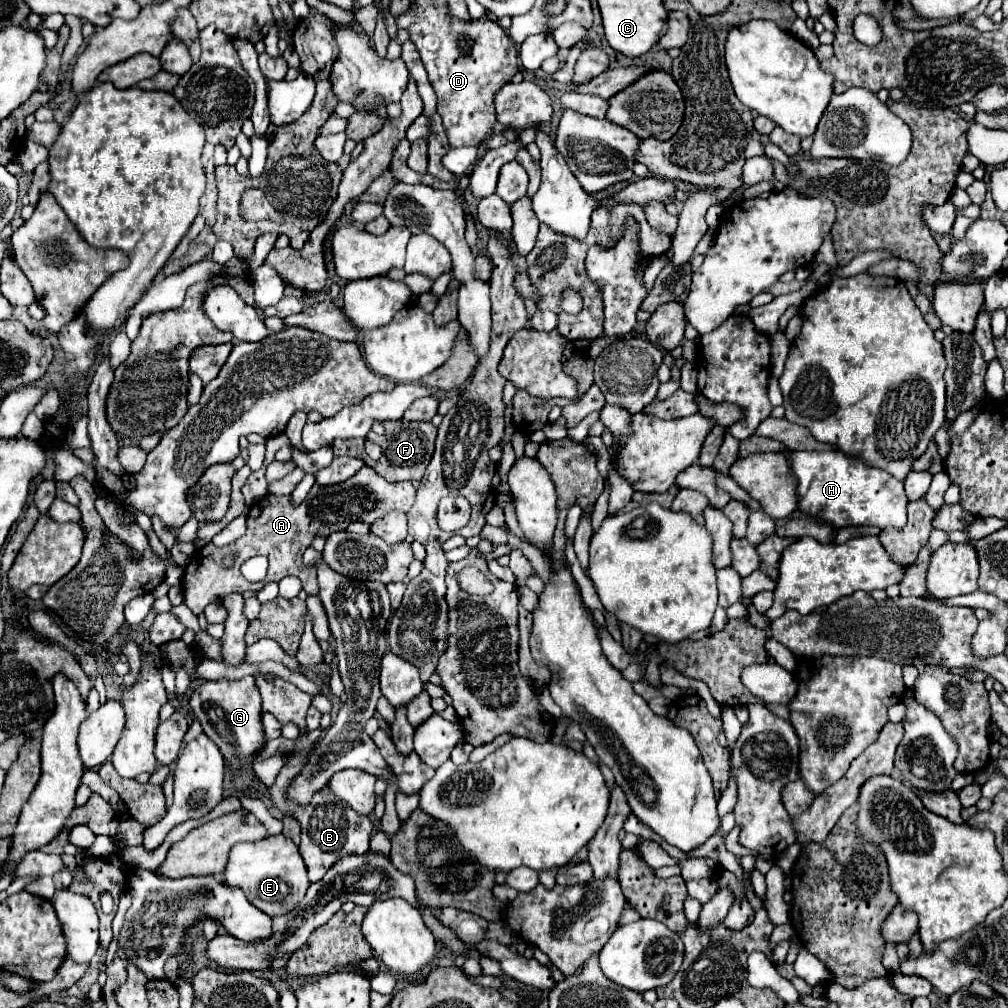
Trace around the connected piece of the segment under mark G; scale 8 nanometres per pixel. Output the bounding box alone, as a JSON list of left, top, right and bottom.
[190,676,264,792]

